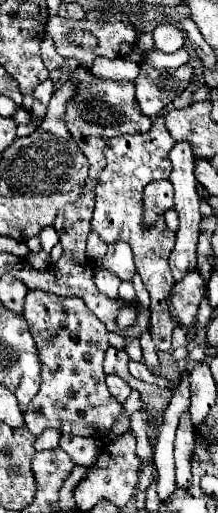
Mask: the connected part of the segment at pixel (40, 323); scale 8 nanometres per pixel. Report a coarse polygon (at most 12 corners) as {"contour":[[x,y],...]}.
{"contour":[[27,292],[41,388],[35,436],[107,438],[105,324],[81,298]]}

